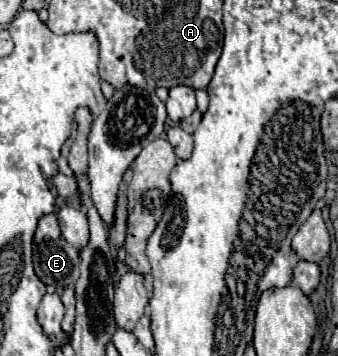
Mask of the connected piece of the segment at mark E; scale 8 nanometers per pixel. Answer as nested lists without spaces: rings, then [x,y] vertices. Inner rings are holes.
[[[44,215],[34,233],[34,271],[44,285],[58,289],[70,287],[80,275],[78,249],[72,249],[60,233],[56,215]]]

